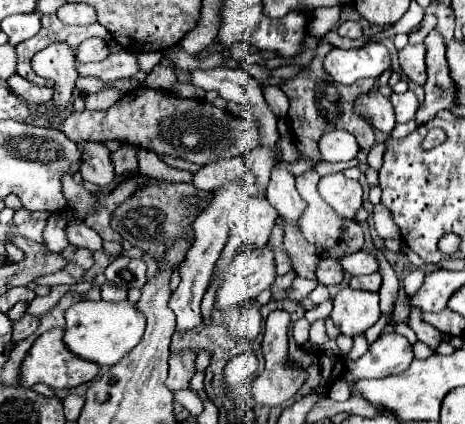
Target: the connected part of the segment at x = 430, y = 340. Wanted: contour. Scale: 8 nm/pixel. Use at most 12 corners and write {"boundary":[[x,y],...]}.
{"boundary":[[411,310],[409,326],[433,352],[439,334],[421,320],[419,310]]}

